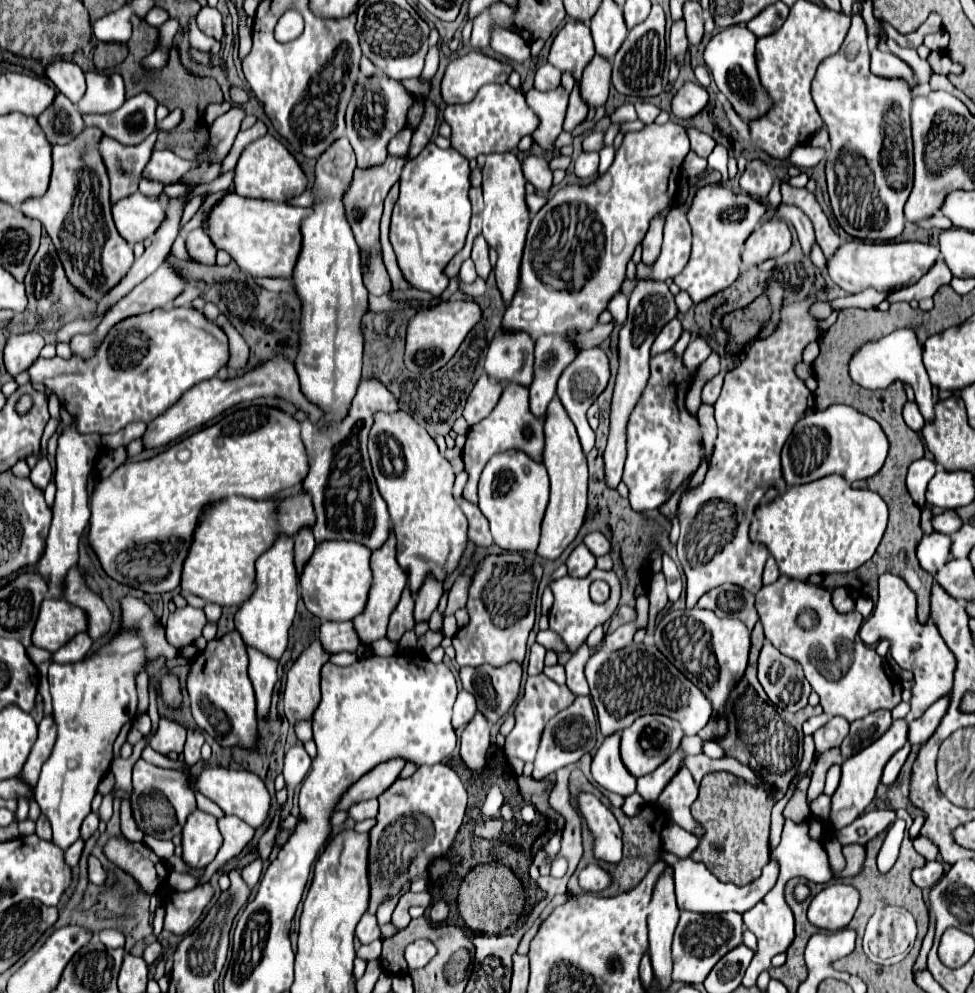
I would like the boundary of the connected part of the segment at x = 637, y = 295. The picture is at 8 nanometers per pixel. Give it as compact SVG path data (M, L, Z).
M642 278L632 294L630 294L630 304L628 304L628 320L622 326L618 334L618 374L616 374L616 386L614 386L614 398L612 398L612 414L610 414L610 436L608 436L608 446L604 450L604 476L606 476L606 486L616 488L622 480L622 468L626 460L626 418L630 416L634 404L638 402L638 396L642 394L650 368L650 346L656 340L658 332L672 320L676 318L678 308L674 302L674 294L668 290L666 282L652 280L652 278Z

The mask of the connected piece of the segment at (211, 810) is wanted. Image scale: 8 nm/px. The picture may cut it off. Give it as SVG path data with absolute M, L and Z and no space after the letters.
M196 794L196 800L198 800L198 808L200 808L202 812L208 812L208 814L212 814L212 816L216 816L216 818L224 816L224 812L222 812L214 802L210 802L208 798L202 798L202 794Z

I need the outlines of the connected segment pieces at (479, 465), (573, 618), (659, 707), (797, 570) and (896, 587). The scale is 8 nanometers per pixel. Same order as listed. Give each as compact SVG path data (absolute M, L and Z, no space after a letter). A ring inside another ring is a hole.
M506 384L504 392L498 400L498 404L494 406L494 410L490 412L488 418L484 418L480 424L472 426L462 450L462 460L464 460L464 470L468 474L468 482L464 486L464 498L470 502L478 502L478 478L480 472L484 468L484 464L498 452L516 448L516 450L524 450L530 458L534 460L542 460L542 448L544 448L544 418L536 418L530 414L528 408L528 388L518 386L518 384ZM524 428L530 428L530 436L524 436Z
M594 568L590 572L590 576L586 576L586 578L564 576L564 578L556 580L556 582L550 582L550 588L554 592L554 606L550 610L550 628L562 636L562 640L568 644L570 652L576 652L576 648L588 638L588 634L592 632L594 626L604 624L614 614L614 610L618 606L618 598L620 598L620 584L618 584L616 574L613 571L604 571L598 568ZM592 580L604 580L604 582L610 584L610 598L608 598L608 602L594 604L590 600L588 586L590 586Z
M634 644L634 648L626 646L616 652L600 650L586 662L584 674L604 736L624 730L644 714L664 714L674 718L680 722L686 736L694 736L710 718L712 708L708 698L674 664L670 664L656 646Z
M832 474L816 482L790 486L784 494L776 496L772 502L760 502L754 510L750 524L750 540L760 542L774 556L780 574L794 580L806 582L812 574L832 574L832 572L852 572L868 562L886 530L888 508L886 502L872 490L854 490L842 476Z
M882 574L878 578L878 602L868 618L868 622L860 628L860 638L864 644L872 646L882 639L890 640L890 654L894 662L900 668L906 668L914 674L914 686L912 686L912 716L918 718L934 704L934 700L940 700L950 692L952 680L954 680L954 668L956 660L954 654L944 644L938 628L934 624L920 624L916 618L916 596L906 586L906 582L896 574Z

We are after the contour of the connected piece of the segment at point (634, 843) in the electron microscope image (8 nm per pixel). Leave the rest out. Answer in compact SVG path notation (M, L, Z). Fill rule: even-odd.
M610 806L610 810L614 812L620 828L624 830L624 858L622 858L622 862L620 862L618 866L610 866L610 874L612 874L612 878L614 878L614 884L608 886L608 888L602 892L604 896L616 896L616 894L628 892L628 890L632 890L634 886L638 886L640 880L644 878L644 874L648 872L648 868L658 860L658 852L660 852L658 832L656 832L654 826L648 824L648 820L646 820L646 816L652 814L650 810L644 812L644 814L638 814L638 816L634 816L634 818L628 818L620 808L614 810L614 808Z

